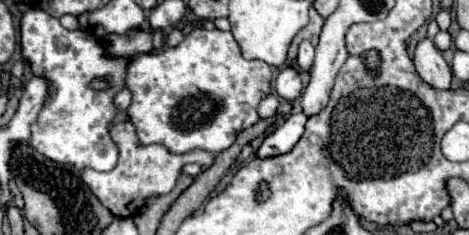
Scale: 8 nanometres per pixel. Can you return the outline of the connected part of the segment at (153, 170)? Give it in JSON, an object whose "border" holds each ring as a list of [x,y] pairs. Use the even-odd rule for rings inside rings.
{"border":[[[118,120],[110,128],[110,136],[114,144],[120,150],[118,164],[110,172],[98,172],[92,168],[82,170],[82,180],[88,184],[88,188],[98,196],[98,200],[114,214],[114,216],[134,216],[134,212],[140,210],[144,198],[166,194],[174,188],[176,178],[184,164],[198,162],[202,166],[210,166],[216,158],[216,154],[208,150],[190,150],[184,154],[174,154],[162,144],[140,144],[136,136],[136,128],[130,120]]]}

